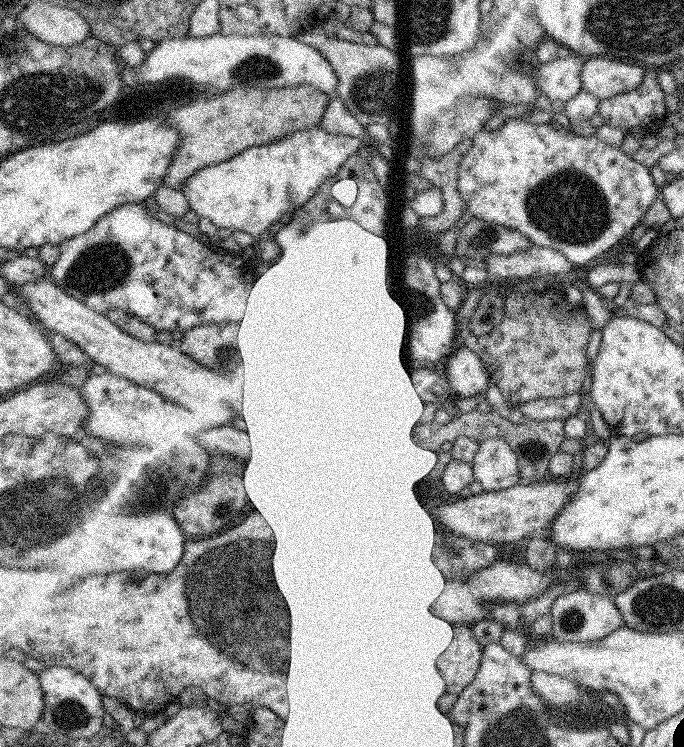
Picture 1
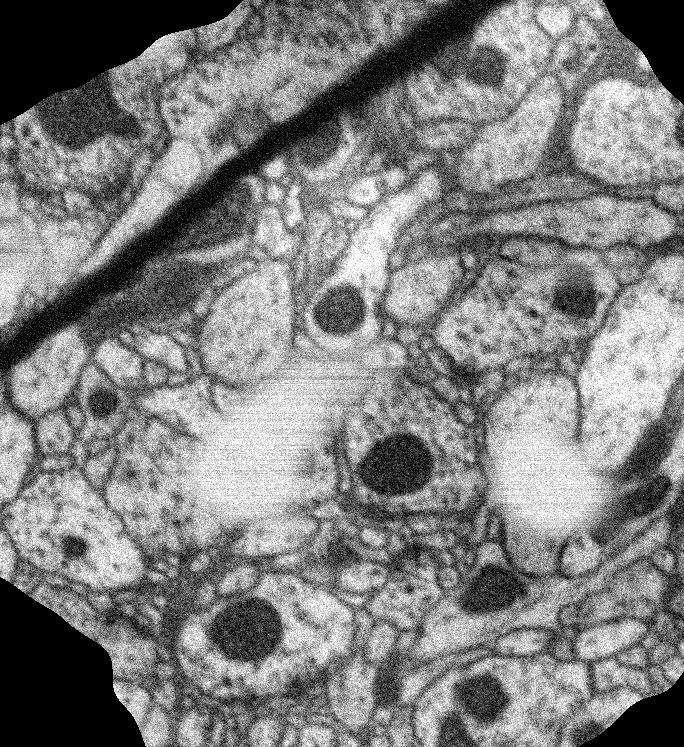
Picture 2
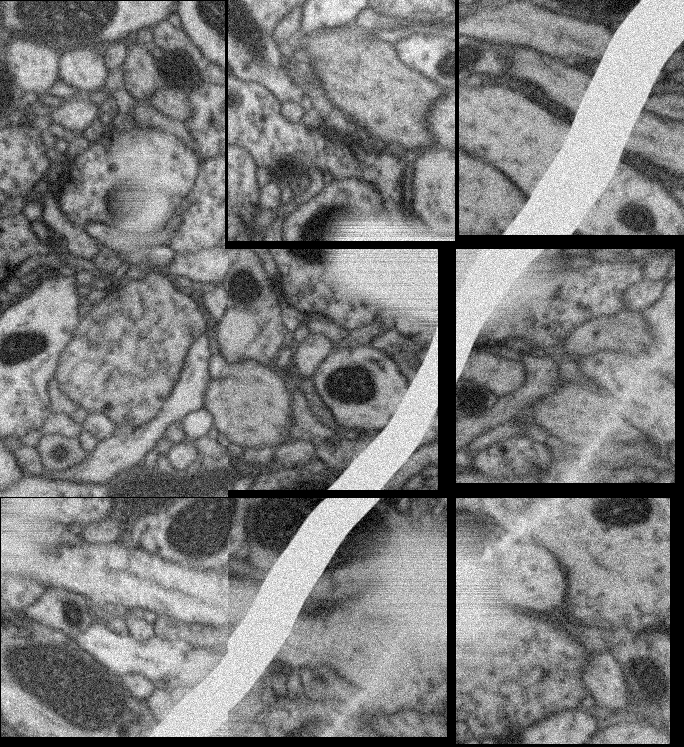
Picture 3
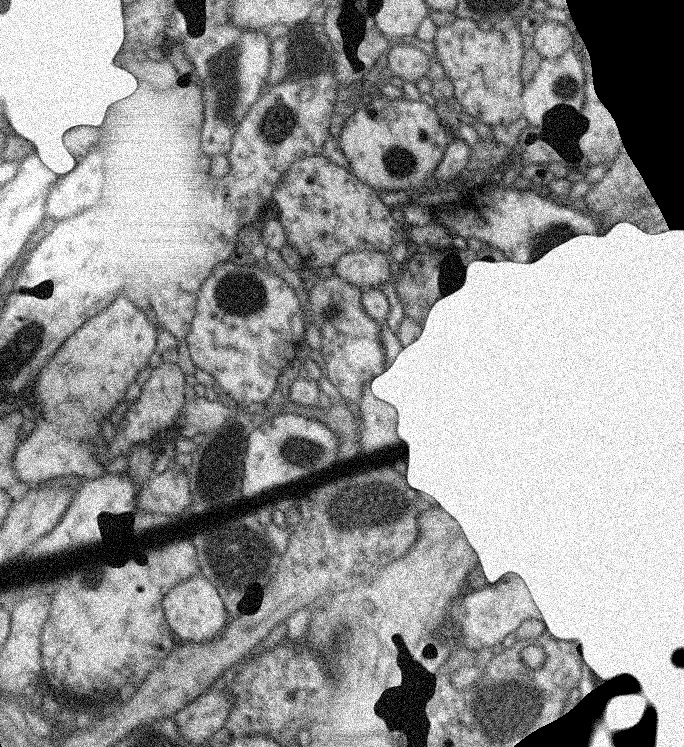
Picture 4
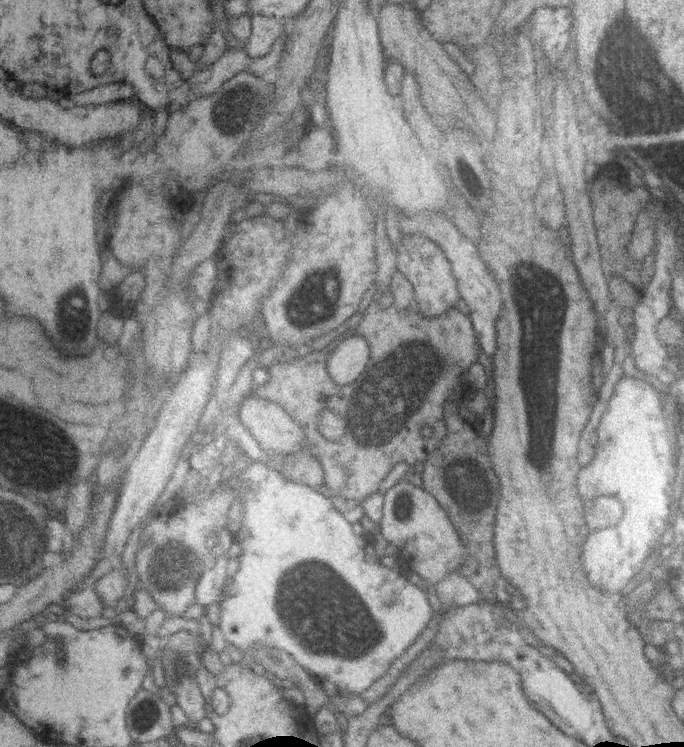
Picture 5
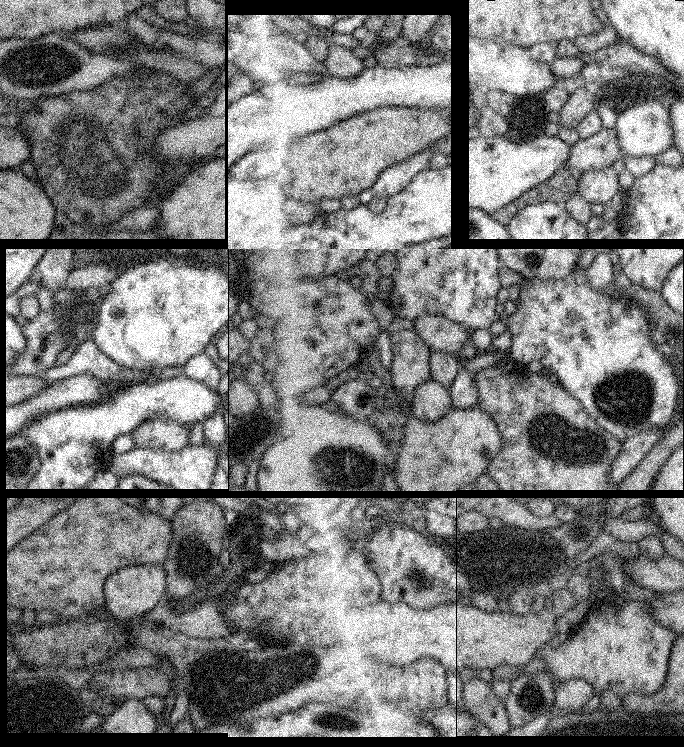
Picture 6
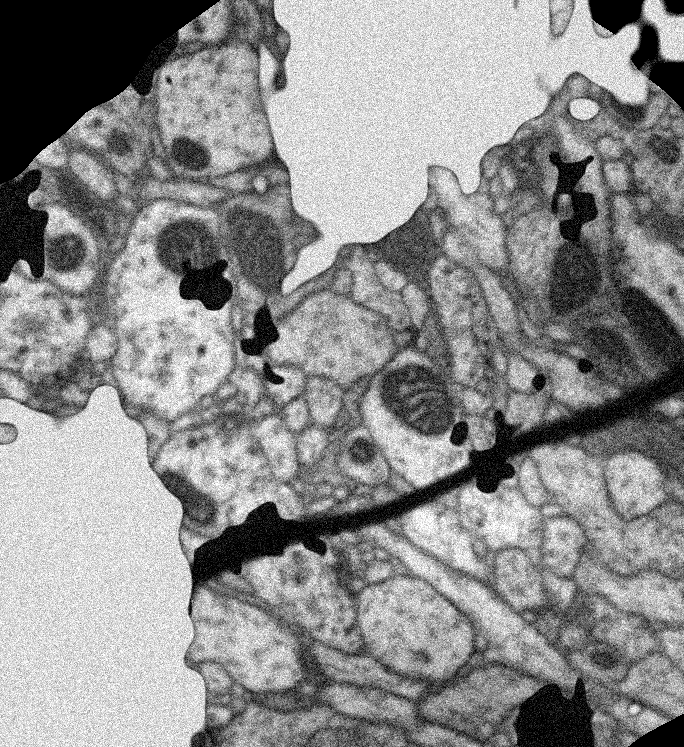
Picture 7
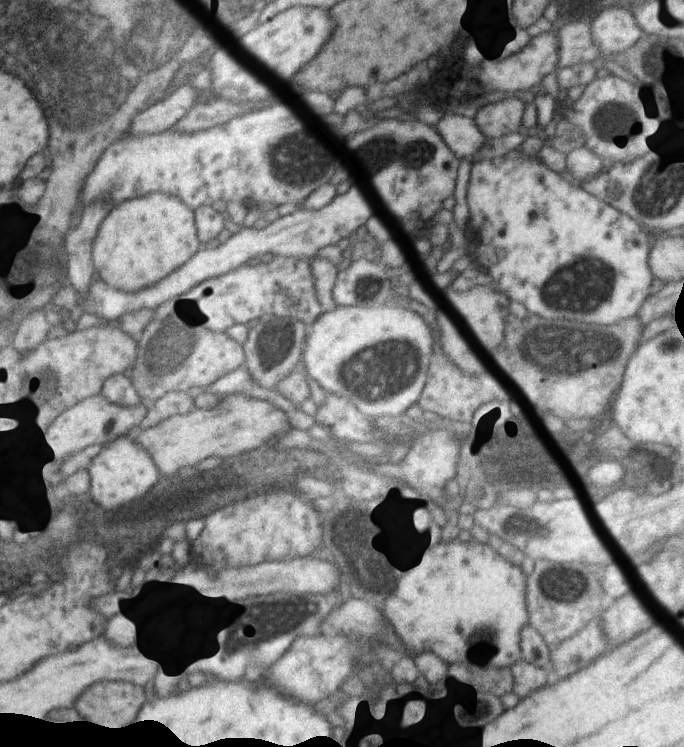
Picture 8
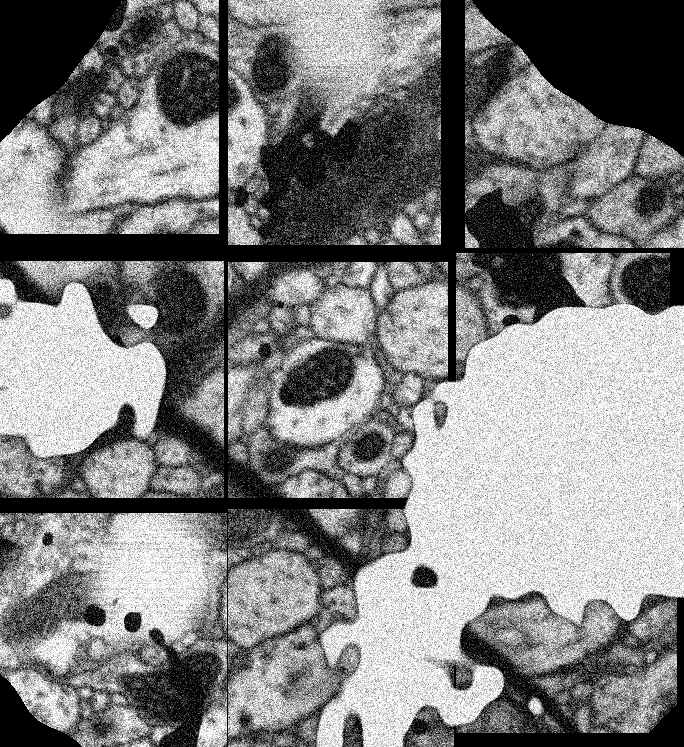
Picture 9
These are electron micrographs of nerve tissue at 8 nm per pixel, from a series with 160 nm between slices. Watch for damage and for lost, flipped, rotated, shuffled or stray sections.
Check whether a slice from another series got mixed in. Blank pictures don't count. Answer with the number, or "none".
5

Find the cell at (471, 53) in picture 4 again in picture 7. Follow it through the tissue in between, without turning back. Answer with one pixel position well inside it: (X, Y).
(38, 330)

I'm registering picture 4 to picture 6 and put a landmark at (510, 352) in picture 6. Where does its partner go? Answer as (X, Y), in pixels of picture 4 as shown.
(419, 260)

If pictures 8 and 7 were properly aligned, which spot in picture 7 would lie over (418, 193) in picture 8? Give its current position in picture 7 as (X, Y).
(208, 461)

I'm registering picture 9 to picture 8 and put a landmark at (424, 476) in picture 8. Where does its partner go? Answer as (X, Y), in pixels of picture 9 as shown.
(260, 277)

